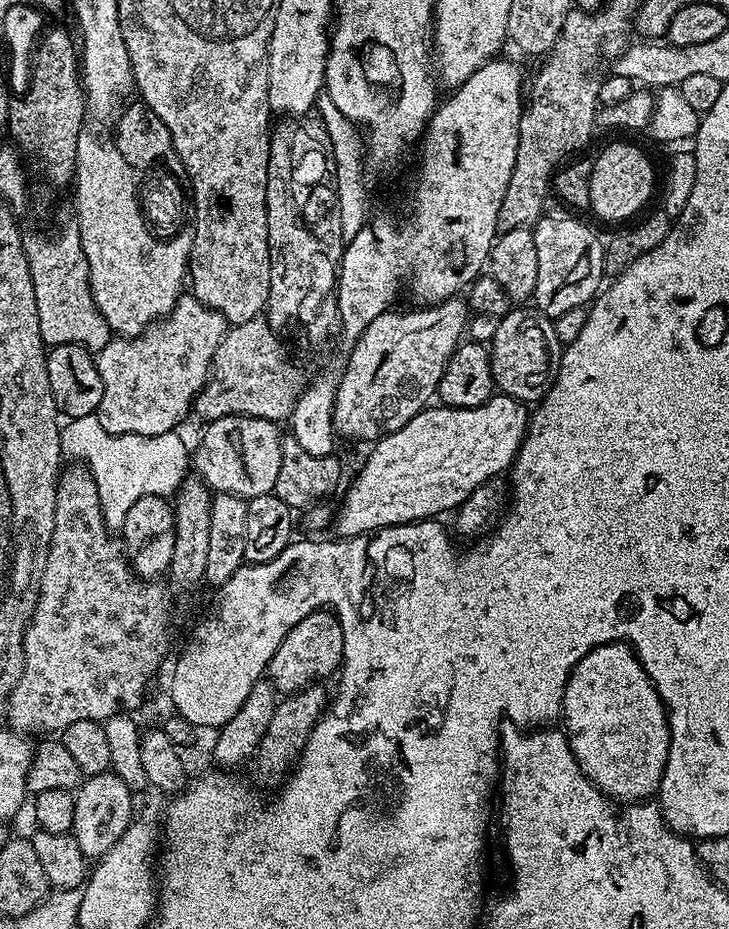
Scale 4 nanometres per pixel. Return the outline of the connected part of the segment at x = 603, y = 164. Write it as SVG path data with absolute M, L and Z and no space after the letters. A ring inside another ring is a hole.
M608 144L592 160L590 174L590 212L600 220L628 220L652 196L652 187L658 184L652 160L636 144Z

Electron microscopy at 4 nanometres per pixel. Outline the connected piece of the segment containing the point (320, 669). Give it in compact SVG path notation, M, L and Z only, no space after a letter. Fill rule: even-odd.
M321 610L306 614L286 638L282 638L282 646L274 650L274 658L270 658L266 669L267 679L280 694L291 694L306 686L323 681L337 671L344 663L344 635L340 619L331 610Z

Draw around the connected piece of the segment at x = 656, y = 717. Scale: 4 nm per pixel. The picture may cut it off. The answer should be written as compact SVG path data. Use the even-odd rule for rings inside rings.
M625 641L596 647L576 663L564 687L561 713L581 770L605 796L629 804L645 801L659 791L669 758L667 708Z

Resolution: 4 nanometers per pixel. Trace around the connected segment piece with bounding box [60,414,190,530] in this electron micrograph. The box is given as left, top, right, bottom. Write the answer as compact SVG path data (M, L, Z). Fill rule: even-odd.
M93 414L71 418L63 425L60 447L90 470L98 486L98 498L109 529L123 529L126 510L147 496L175 497L176 490L190 472L190 448L184 445L179 431L143 436L142 434L110 434L102 426L100 416Z

